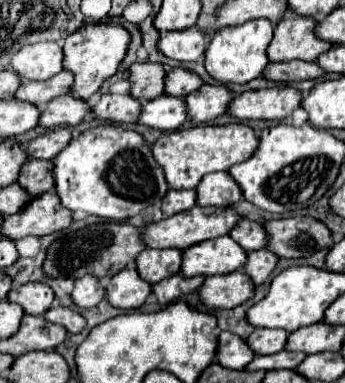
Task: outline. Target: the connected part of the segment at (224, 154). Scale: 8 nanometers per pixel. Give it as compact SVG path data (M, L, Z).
M227 124L227 126L193 126L187 130L175 130L163 134L153 144L153 156L165 170L169 188L181 190L187 186L197 186L201 178L209 172L229 170L233 164L245 162L259 146L259 138L247 124Z

